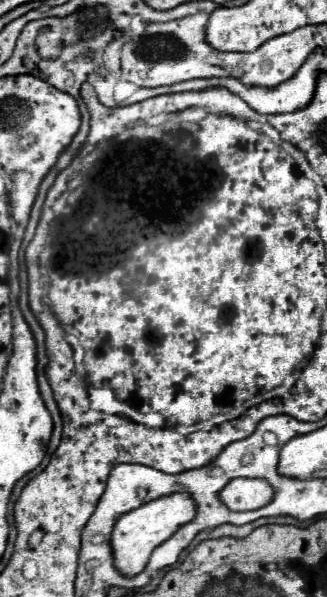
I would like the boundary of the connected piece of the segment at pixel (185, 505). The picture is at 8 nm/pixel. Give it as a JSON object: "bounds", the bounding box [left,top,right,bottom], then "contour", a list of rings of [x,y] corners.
{"bounds":[112,493,198,575],"contour":[[[172,493],[172,495],[164,495],[164,497],[158,497],[150,503],[144,503],[142,507],[122,515],[116,525],[114,525],[114,531],[112,531],[112,555],[114,555],[114,563],[116,563],[116,569],[122,573],[122,575],[138,575],[152,551],[162,545],[166,539],[170,539],[182,525],[190,523],[194,517],[196,517],[196,511],[198,511],[198,505],[196,501],[192,499],[190,493]]]}

